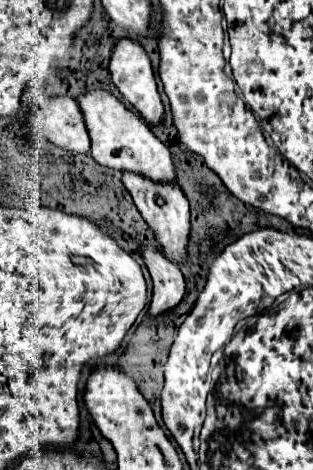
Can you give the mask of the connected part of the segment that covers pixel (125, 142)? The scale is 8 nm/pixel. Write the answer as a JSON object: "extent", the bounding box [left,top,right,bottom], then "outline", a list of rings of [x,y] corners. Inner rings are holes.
{"extent":[78,90,178,184],"outline":[[[104,90],[86,92],[78,98],[78,106],[84,114],[86,128],[90,132],[92,158],[98,164],[118,172],[134,172],[154,182],[160,180],[170,180],[170,184],[178,182],[170,150],[152,134],[152,130],[136,112],[132,112],[122,102],[118,102],[110,92]]]}

